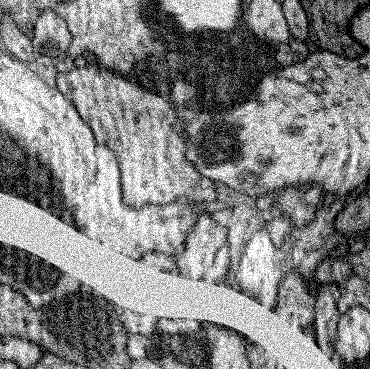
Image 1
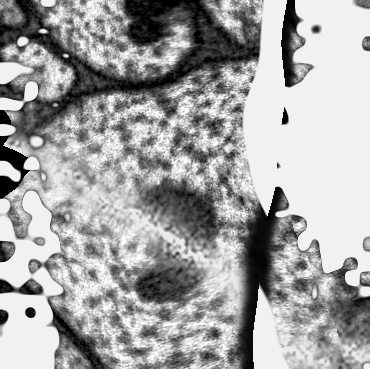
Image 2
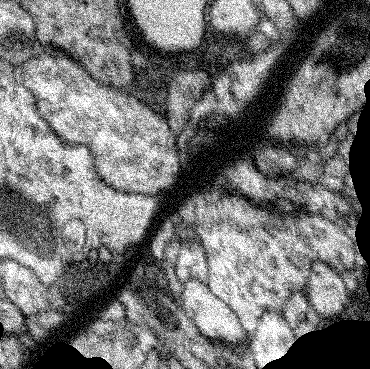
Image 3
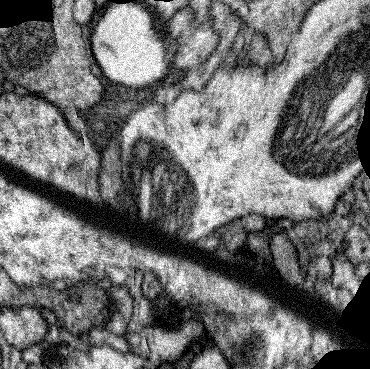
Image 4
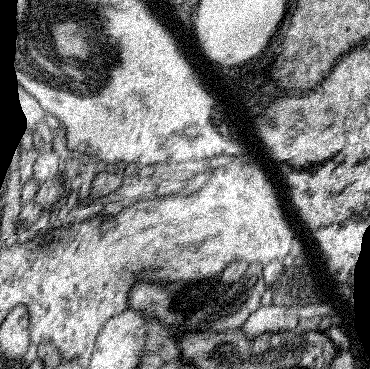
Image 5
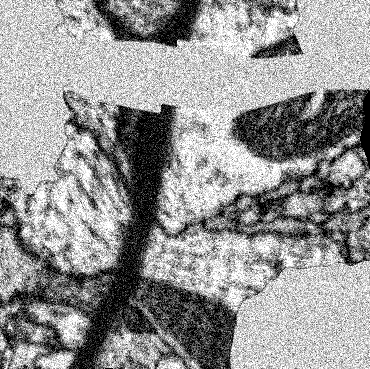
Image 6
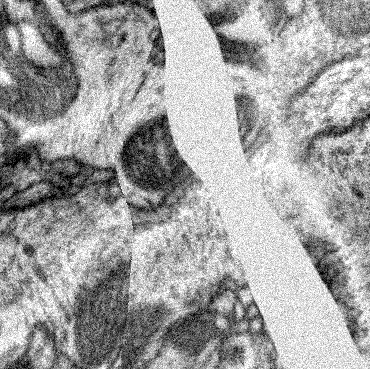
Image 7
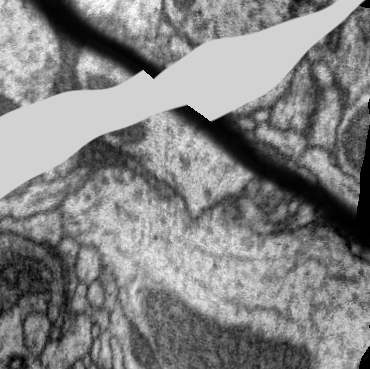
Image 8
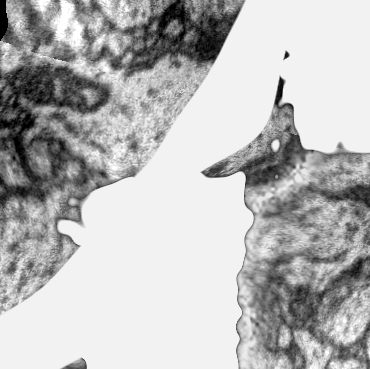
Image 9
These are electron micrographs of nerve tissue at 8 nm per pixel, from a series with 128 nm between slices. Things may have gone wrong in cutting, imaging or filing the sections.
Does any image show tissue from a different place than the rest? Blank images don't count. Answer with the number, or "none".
2

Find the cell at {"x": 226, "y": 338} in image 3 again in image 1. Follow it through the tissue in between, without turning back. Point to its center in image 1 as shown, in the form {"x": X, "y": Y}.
{"x": 230, "y": 361}

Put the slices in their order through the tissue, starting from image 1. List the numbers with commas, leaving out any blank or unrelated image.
1, 3, 5, 4, 7, 6, 9, 8

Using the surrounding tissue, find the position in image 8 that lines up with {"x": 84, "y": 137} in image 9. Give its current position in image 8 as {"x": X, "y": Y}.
{"x": 241, "y": 178}

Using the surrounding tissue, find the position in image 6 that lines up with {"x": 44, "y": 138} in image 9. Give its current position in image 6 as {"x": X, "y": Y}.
{"x": 249, "y": 189}

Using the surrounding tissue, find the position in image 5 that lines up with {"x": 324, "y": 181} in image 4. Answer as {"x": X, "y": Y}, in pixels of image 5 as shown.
{"x": 79, "y": 106}

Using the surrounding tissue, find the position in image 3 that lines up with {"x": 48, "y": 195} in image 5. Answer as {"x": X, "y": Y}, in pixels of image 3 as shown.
{"x": 337, "y": 184}

